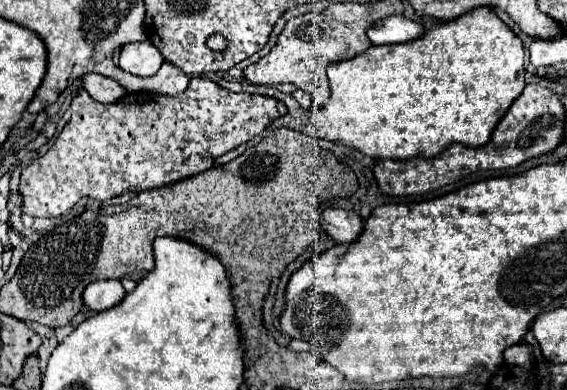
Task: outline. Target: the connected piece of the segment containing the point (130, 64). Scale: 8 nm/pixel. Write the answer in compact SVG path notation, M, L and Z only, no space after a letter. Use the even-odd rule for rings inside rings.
M150 41L128 43L120 51L120 69L124 69L130 75L138 75L138 77L156 75L162 63L164 59L160 51Z

